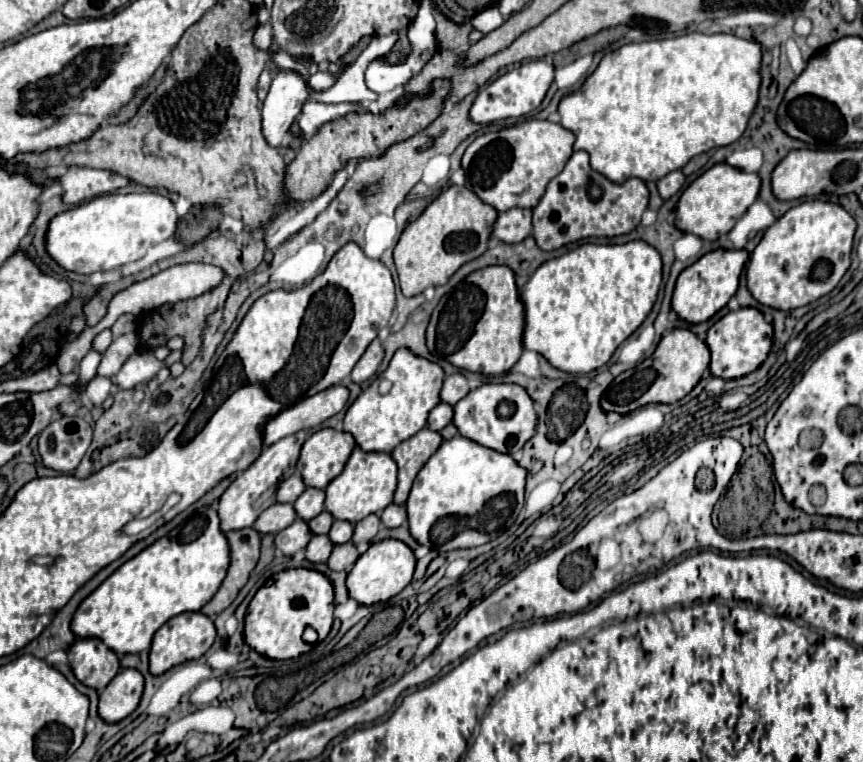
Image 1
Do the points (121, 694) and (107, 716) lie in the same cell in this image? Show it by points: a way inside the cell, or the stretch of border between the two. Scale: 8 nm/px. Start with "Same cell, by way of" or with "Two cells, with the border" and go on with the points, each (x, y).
Same cell, by way of (113, 705)

